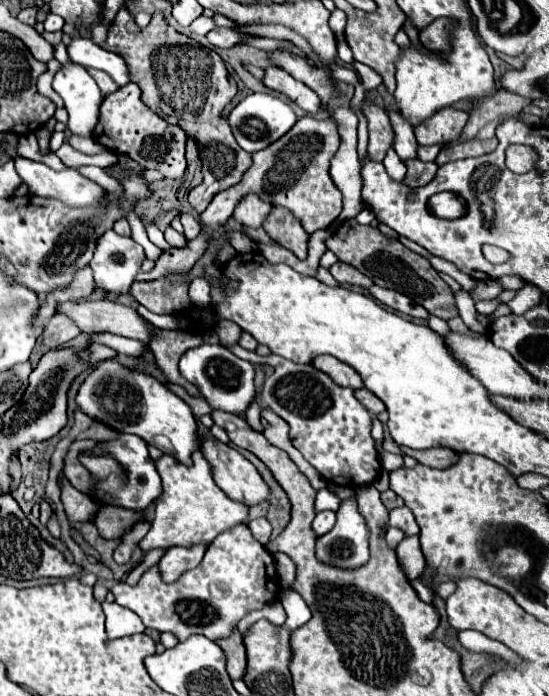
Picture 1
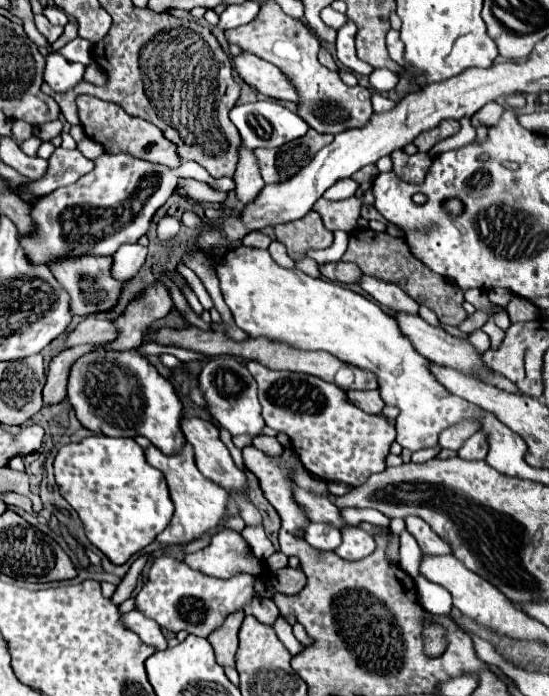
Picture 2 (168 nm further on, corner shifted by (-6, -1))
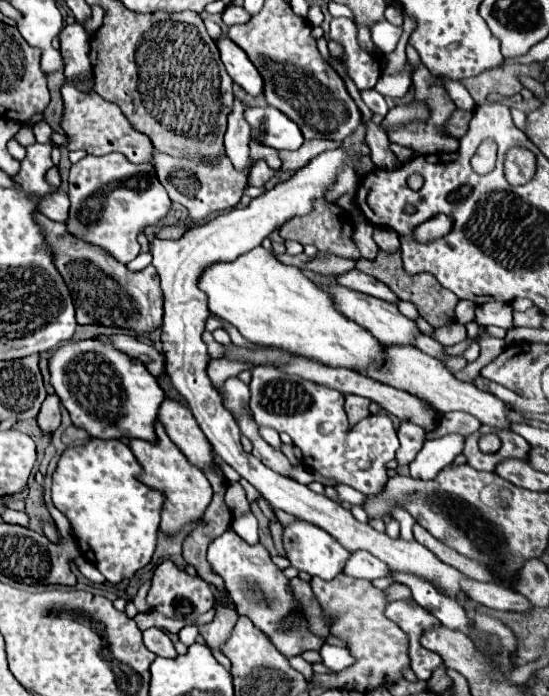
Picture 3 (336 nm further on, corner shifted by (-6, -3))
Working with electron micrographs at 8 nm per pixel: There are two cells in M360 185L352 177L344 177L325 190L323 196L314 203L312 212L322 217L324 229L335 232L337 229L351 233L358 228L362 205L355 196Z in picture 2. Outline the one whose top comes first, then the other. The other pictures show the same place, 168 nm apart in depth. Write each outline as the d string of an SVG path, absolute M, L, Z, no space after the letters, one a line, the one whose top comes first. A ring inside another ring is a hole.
M344 177L343 180L336 181L334 185L325 190L324 199L338 201L355 196L355 192L360 185L352 177Z
M356 196L348 199L327 200L321 197L314 203L312 212L322 217L324 229L335 232L337 229L351 233L358 228L362 205Z

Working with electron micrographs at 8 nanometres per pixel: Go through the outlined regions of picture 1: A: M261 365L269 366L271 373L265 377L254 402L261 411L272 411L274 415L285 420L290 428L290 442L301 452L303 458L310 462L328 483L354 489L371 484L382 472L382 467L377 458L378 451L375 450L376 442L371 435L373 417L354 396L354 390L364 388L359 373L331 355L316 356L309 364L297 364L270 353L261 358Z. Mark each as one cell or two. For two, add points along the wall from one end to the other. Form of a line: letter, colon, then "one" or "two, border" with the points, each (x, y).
A: two, border (310, 362), (335, 383), (348, 386), (353, 391)

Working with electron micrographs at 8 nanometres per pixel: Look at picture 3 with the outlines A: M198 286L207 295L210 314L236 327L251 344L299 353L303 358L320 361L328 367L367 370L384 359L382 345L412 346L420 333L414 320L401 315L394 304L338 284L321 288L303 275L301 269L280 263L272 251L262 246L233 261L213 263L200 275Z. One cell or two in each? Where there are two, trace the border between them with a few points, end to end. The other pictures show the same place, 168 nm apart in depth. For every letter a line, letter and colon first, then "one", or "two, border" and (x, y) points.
A: two, border (322, 288), (344, 315), (368, 330), (382, 344)

